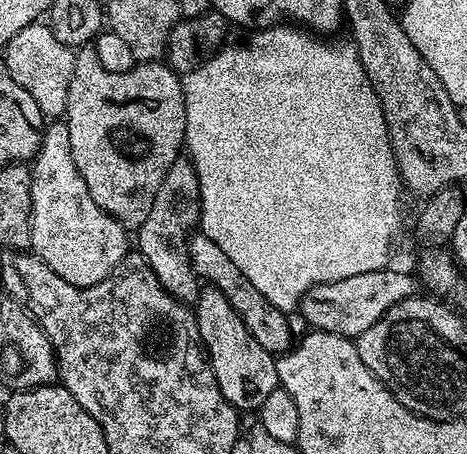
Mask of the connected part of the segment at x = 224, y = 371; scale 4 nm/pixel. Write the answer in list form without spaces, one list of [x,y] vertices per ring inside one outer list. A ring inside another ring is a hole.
[[[205,286],[200,289],[195,315],[201,347],[205,349],[209,369],[213,371],[223,398],[238,413],[256,413],[263,406],[263,402],[267,402],[267,394],[279,387],[274,353],[263,350],[263,346],[259,346],[259,342],[251,338],[247,326],[243,326],[239,314],[235,314],[231,302],[223,298],[218,288]]]

